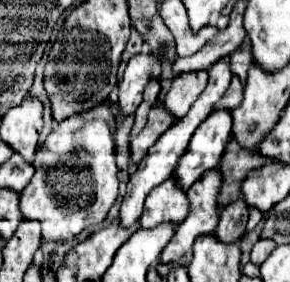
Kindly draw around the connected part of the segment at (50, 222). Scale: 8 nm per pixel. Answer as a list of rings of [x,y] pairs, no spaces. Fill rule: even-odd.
[[[111,101],[75,113],[57,123],[37,153],[33,165],[35,175],[21,191],[21,213],[25,219],[39,219],[45,241],[71,239],[89,225],[107,217],[109,207],[117,199],[117,165],[113,143]]]

